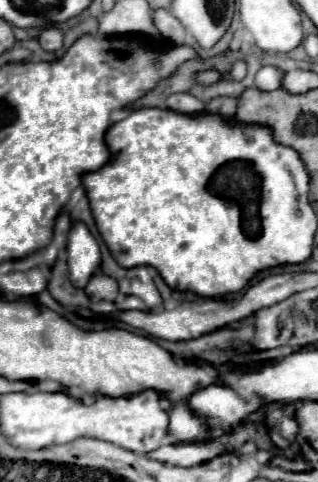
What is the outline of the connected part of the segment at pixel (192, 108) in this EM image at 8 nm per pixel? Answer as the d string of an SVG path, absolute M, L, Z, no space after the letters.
M179 92L179 94L173 94L165 100L165 106L169 110L175 110L175 112L181 112L181 114L199 114L205 110L205 102L197 100L195 96L189 96L187 92Z

